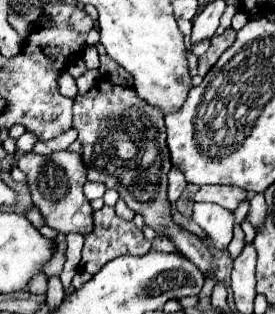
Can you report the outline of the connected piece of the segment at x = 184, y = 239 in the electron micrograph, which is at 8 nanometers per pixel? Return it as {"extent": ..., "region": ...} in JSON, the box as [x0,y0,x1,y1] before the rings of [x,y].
{"extent":[72,77,212,273],"region":[[[104,77],[88,93],[74,99],[72,127],[78,131],[78,141],[82,143],[82,161],[88,169],[88,181],[98,181],[110,189],[116,189],[126,205],[146,219],[148,227],[166,235],[180,253],[198,265],[202,273],[208,273],[212,269],[210,251],[202,245],[198,235],[178,227],[172,221],[170,201],[166,195],[166,175],[172,165],[160,109],[140,99],[134,87],[114,85]]]}

